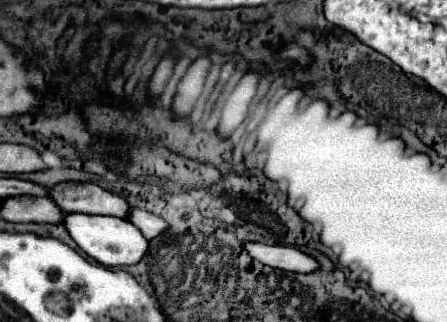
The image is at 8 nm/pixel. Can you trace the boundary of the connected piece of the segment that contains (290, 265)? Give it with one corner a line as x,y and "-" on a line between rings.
244,243
244,249
250,253
252,259
274,269
292,273
314,273
316,269
320,269
320,263
314,257
302,253
298,247

